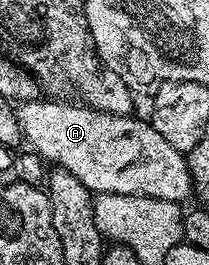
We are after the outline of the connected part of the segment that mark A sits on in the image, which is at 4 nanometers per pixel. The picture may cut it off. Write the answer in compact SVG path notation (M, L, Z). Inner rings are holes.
M48 99L52 101L19 102L16 118L20 124L20 131L25 142L29 141L31 148L44 158L45 162L53 163L59 168L70 171L74 179L81 181L94 195L118 193L124 196L140 194L153 197L156 200L166 200L184 203L189 196L193 196L192 180L188 171L188 158L179 153L158 131L154 131L151 120L139 121L136 115L123 117L113 113L103 113L97 109L89 109L83 103L67 105L64 99Z

